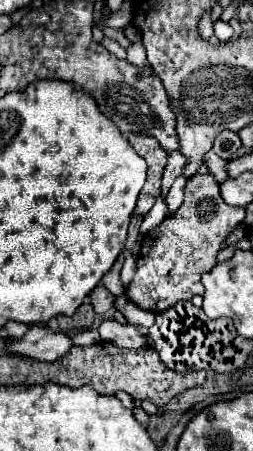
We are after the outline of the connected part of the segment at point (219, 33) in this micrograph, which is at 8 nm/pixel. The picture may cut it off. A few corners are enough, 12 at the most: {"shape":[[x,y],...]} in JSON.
{"shape":[[214,22],[214,34],[218,40],[226,42],[234,34],[228,22]]}

